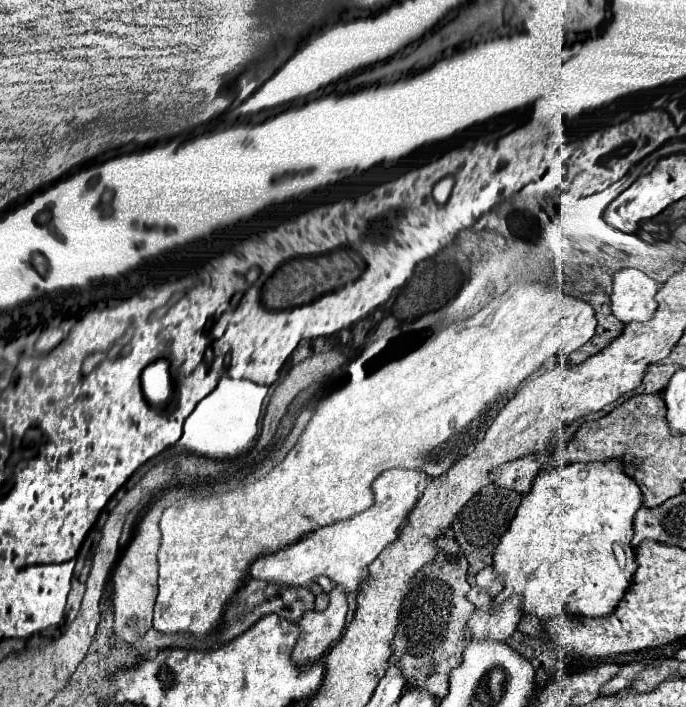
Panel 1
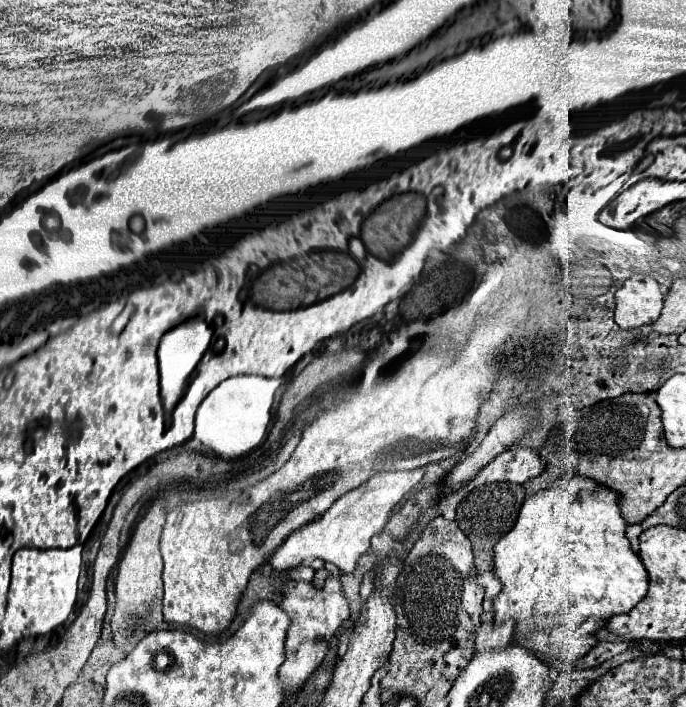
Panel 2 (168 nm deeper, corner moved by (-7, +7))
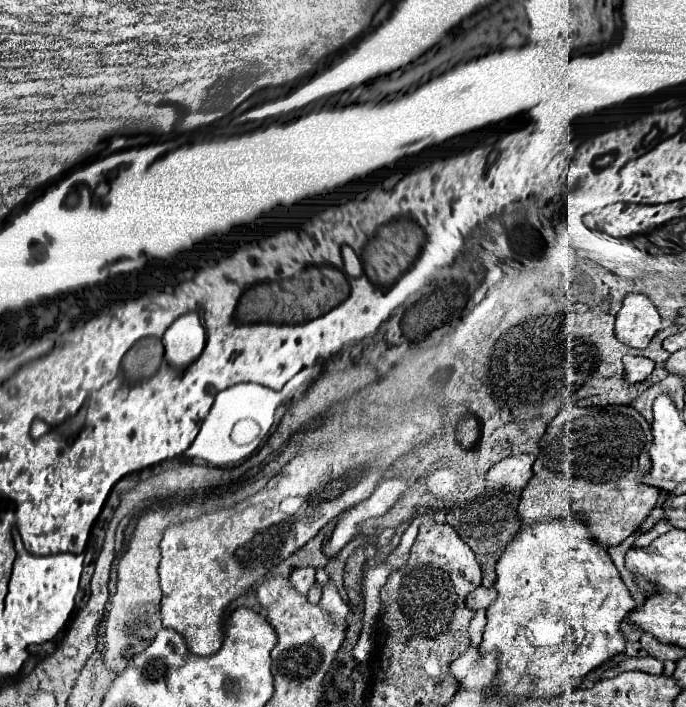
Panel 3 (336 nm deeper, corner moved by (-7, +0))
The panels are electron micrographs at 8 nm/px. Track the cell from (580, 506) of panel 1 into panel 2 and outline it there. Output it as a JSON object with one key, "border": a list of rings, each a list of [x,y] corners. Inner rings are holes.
{"border":[[[581,475],[559,479],[539,495],[527,497],[515,527],[495,545],[495,575],[503,583],[503,591],[493,599],[495,625],[511,619],[515,623],[515,643],[537,657],[563,659],[571,665],[585,657],[597,643],[595,633],[613,615],[629,613],[647,593],[647,571],[631,551],[625,529],[627,523],[621,517],[615,493]]]}

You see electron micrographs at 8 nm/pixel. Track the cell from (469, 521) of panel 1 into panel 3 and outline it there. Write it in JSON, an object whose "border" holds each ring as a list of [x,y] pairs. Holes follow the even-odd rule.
{"border":[[[485,492],[477,496],[467,506],[459,506],[447,512],[445,520],[451,524],[457,534],[469,544],[469,548],[475,552],[477,562],[483,570],[483,586],[493,586],[495,582],[495,562],[499,560],[503,548],[515,538],[515,534],[521,528],[521,520],[517,514],[519,504],[519,492]]]}

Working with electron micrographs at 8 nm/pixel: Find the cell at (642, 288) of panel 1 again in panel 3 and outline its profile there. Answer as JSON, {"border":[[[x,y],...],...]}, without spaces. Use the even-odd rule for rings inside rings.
{"border":[[[627,294],[617,312],[615,336],[631,348],[647,348],[649,340],[661,330],[663,322],[657,306],[645,294]]]}

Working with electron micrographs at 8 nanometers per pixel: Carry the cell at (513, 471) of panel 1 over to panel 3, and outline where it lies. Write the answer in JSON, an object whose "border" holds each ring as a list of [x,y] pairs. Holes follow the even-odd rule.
{"border":[[[517,454],[497,462],[495,466],[489,468],[485,476],[487,486],[497,490],[507,490],[507,492],[523,490],[525,484],[533,478],[533,462],[535,456],[531,454]]]}

